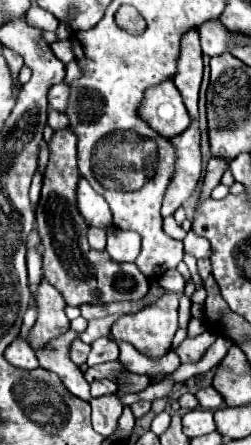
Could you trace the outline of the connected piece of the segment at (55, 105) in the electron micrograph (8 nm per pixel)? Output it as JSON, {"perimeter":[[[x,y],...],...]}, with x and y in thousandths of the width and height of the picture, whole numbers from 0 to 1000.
{"perimeter":[[[219,189],[195,198],[195,243],[227,247],[227,252],[259,252],[267,243],[267,220],[275,220],[275,198],[267,189]]]}

